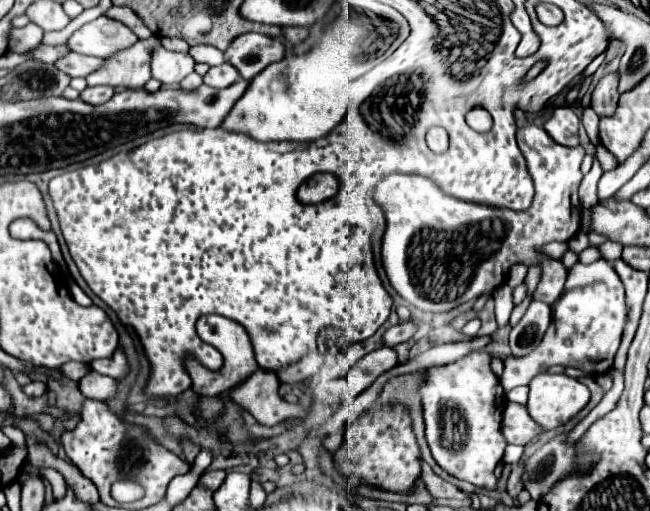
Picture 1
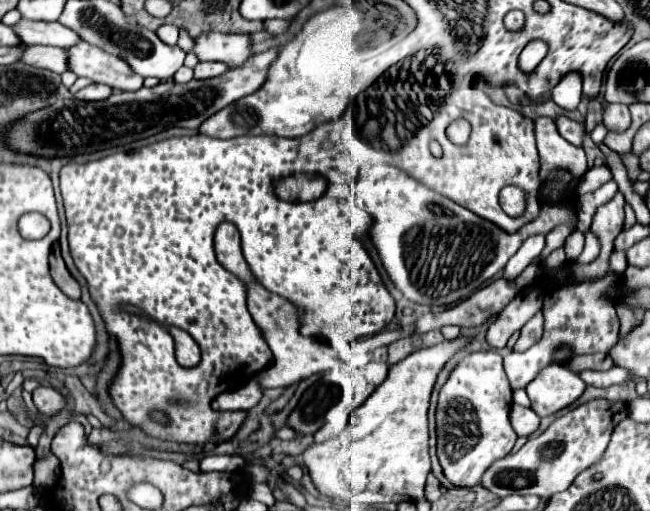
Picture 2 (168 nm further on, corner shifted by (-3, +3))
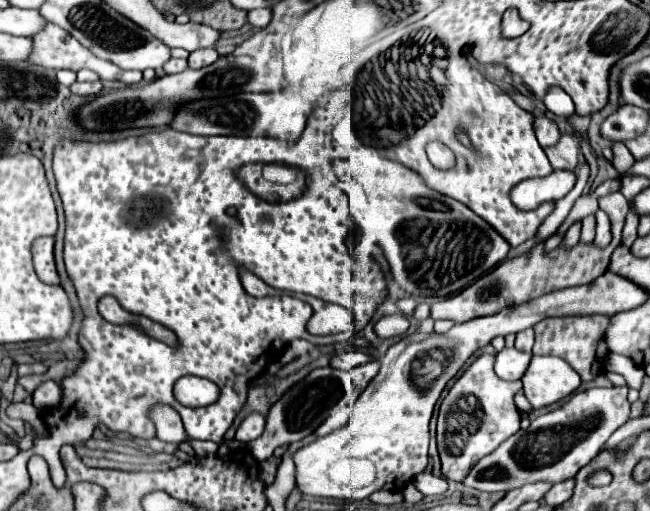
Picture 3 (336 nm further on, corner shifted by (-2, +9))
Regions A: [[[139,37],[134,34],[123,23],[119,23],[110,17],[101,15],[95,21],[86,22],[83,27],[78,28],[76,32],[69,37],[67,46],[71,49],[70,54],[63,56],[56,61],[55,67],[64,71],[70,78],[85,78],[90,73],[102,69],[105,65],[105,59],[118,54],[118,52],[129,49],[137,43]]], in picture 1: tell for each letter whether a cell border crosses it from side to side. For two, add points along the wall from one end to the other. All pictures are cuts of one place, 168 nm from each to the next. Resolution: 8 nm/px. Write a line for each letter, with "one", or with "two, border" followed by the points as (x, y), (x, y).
A: two, border (71, 52), (100, 56), (104, 60)

